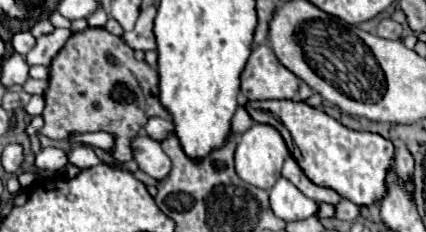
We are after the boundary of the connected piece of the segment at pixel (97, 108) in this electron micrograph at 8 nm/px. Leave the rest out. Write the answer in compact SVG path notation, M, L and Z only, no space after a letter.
M98 27L72 33L62 51L52 59L44 101L42 135L60 141L70 133L106 131L114 135L114 147L108 153L118 163L134 159L132 139L138 137L138 131L150 117L162 117L164 111L158 103L158 71L148 67L144 59L138 59L120 37Z

